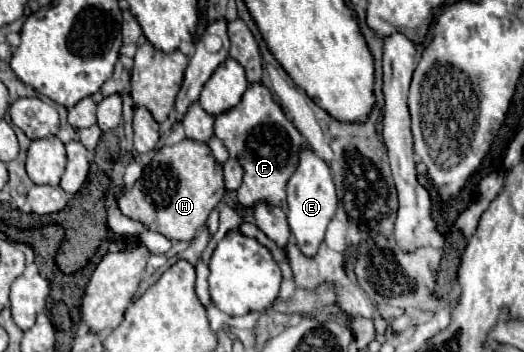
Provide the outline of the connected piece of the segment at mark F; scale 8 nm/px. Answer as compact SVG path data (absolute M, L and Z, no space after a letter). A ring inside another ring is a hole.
M251 83L243 101L215 119L215 137L225 143L229 157L243 167L243 183L237 189L239 205L253 209L257 203L267 203L287 209L285 187L299 165L303 135L287 119L273 93L263 83Z

